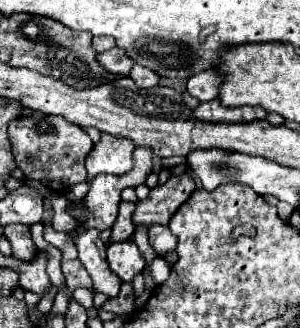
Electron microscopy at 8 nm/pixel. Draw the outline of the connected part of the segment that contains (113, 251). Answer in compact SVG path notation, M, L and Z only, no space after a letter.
M124 240L108 244L108 264L122 282L132 282L144 270L146 260L132 240Z

